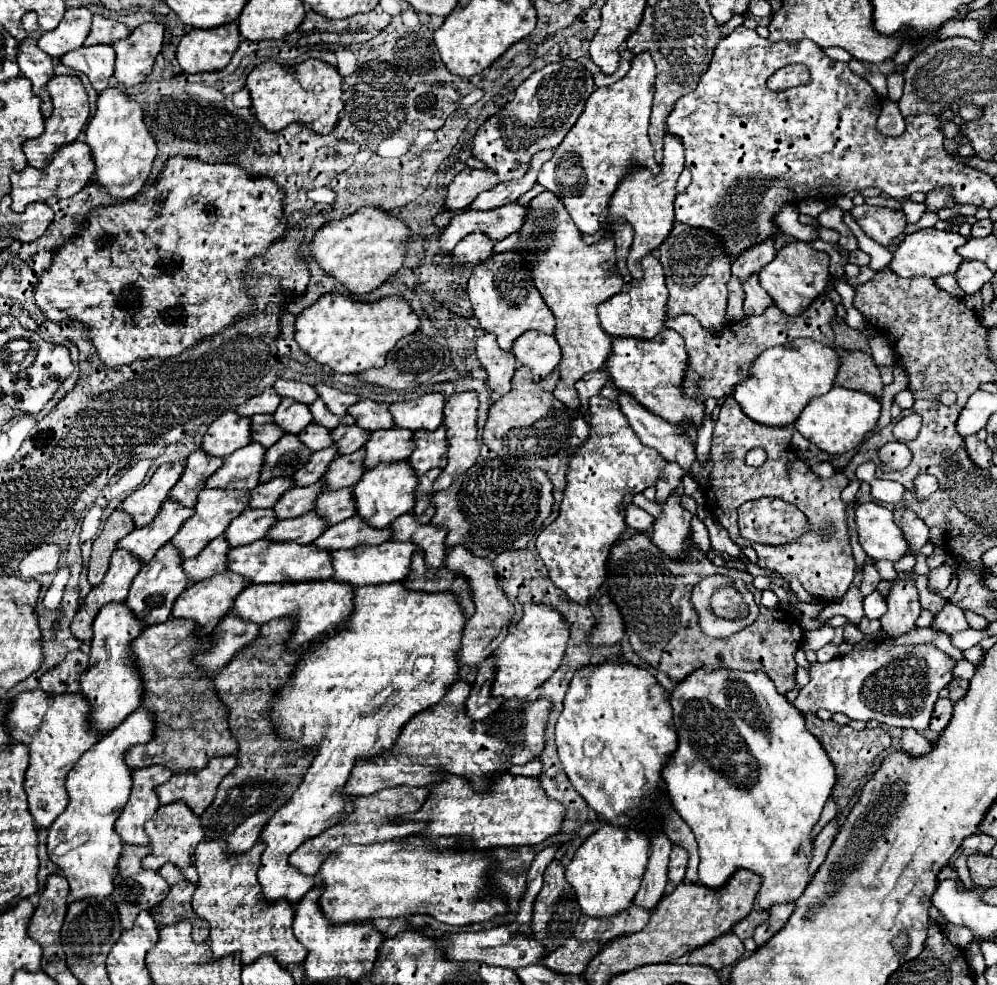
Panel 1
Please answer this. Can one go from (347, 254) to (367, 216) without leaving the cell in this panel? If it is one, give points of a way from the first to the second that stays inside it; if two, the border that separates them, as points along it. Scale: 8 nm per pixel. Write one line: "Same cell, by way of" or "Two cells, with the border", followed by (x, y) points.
Same cell, by way of (355, 235)

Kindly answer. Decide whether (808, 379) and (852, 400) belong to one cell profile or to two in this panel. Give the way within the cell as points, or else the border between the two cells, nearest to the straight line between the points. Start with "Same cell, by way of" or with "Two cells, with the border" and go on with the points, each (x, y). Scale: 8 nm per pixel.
Two cells, with the border (794, 424), (799, 419), (802, 411), (812, 402), (812, 399), (826, 395), (835, 386)

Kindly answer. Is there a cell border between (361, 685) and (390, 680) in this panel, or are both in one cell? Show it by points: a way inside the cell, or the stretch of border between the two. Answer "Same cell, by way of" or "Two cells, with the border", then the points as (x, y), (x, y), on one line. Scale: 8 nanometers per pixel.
Same cell, by way of (376, 680)

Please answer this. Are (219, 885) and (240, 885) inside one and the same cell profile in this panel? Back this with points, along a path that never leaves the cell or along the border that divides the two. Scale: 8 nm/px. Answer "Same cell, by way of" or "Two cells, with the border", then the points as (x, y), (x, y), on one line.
Same cell, by way of (222, 900)

